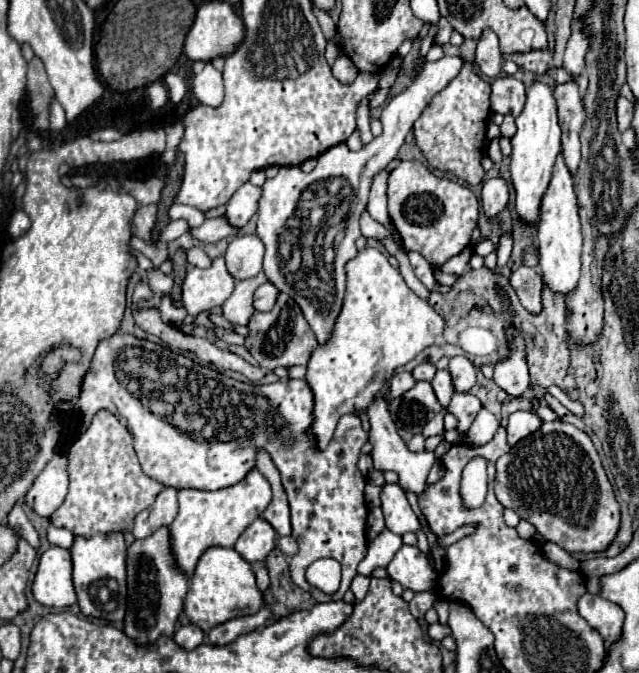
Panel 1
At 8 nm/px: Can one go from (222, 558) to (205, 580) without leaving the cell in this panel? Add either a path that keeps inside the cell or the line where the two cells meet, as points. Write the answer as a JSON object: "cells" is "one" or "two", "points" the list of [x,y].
{"cells":"one","points":[[215,569]]}

